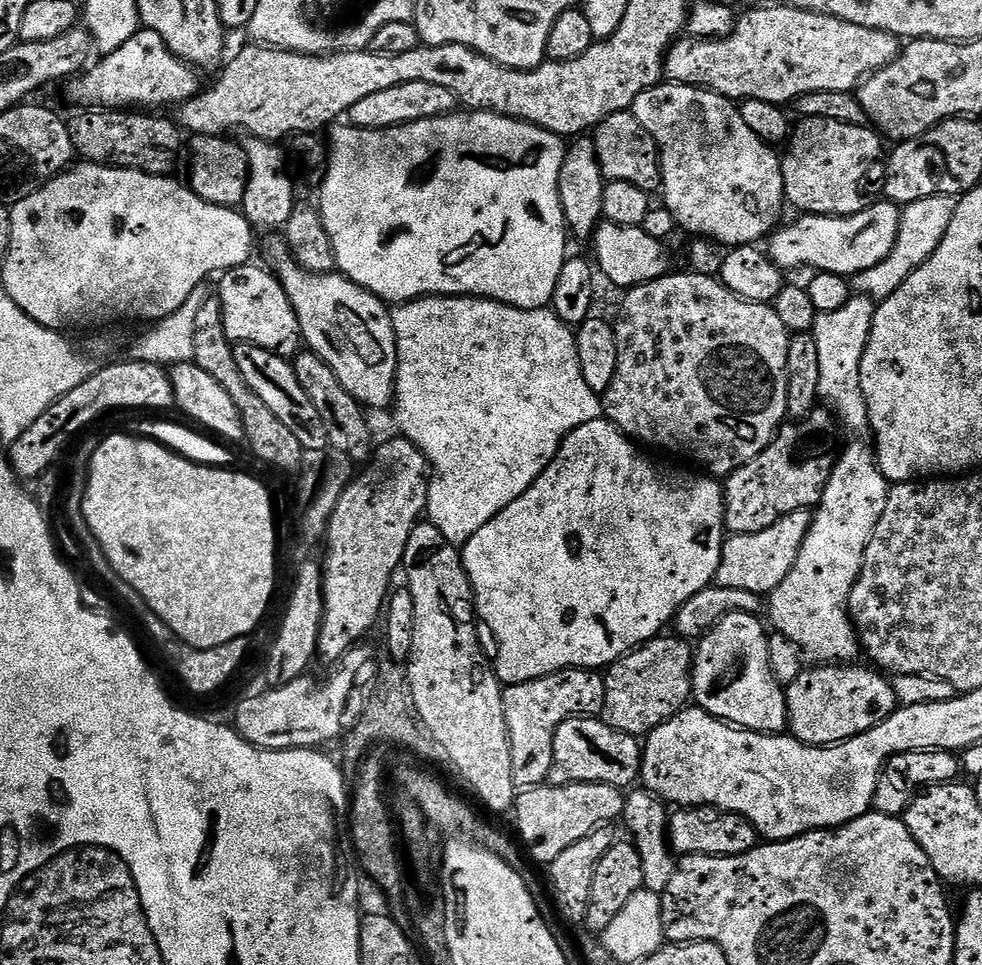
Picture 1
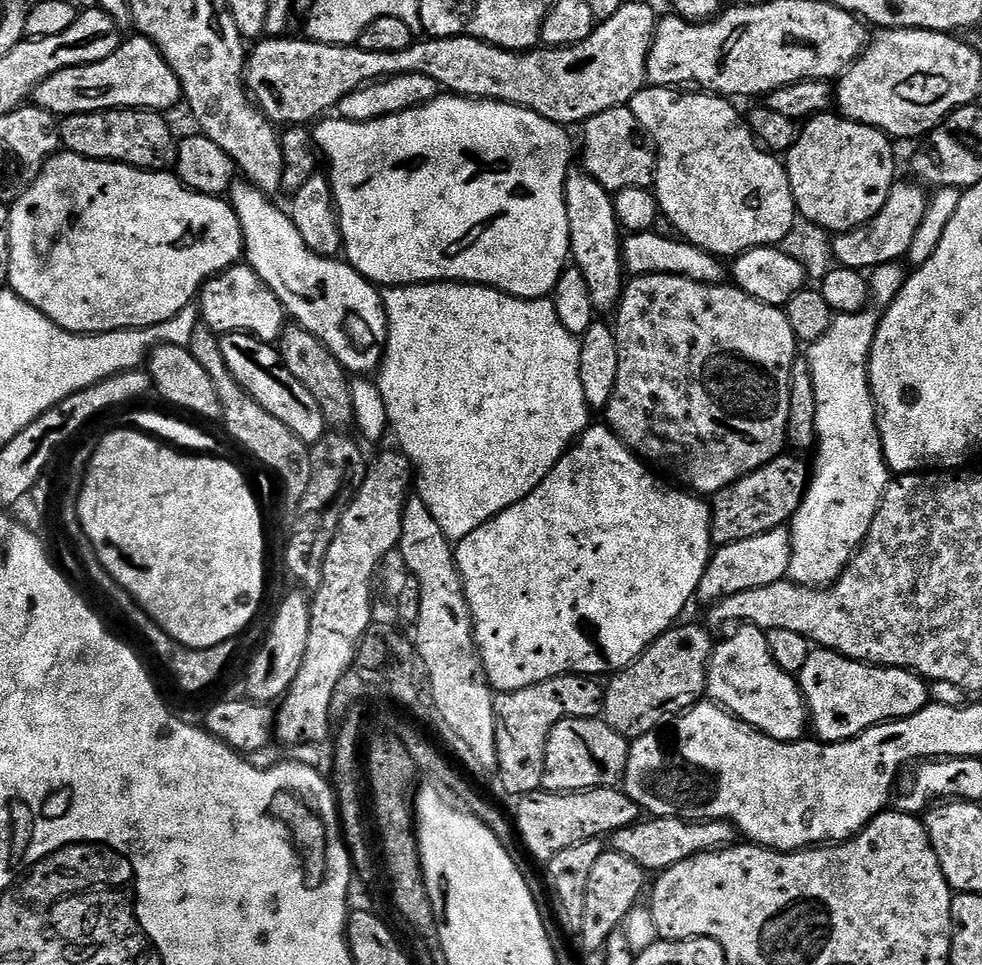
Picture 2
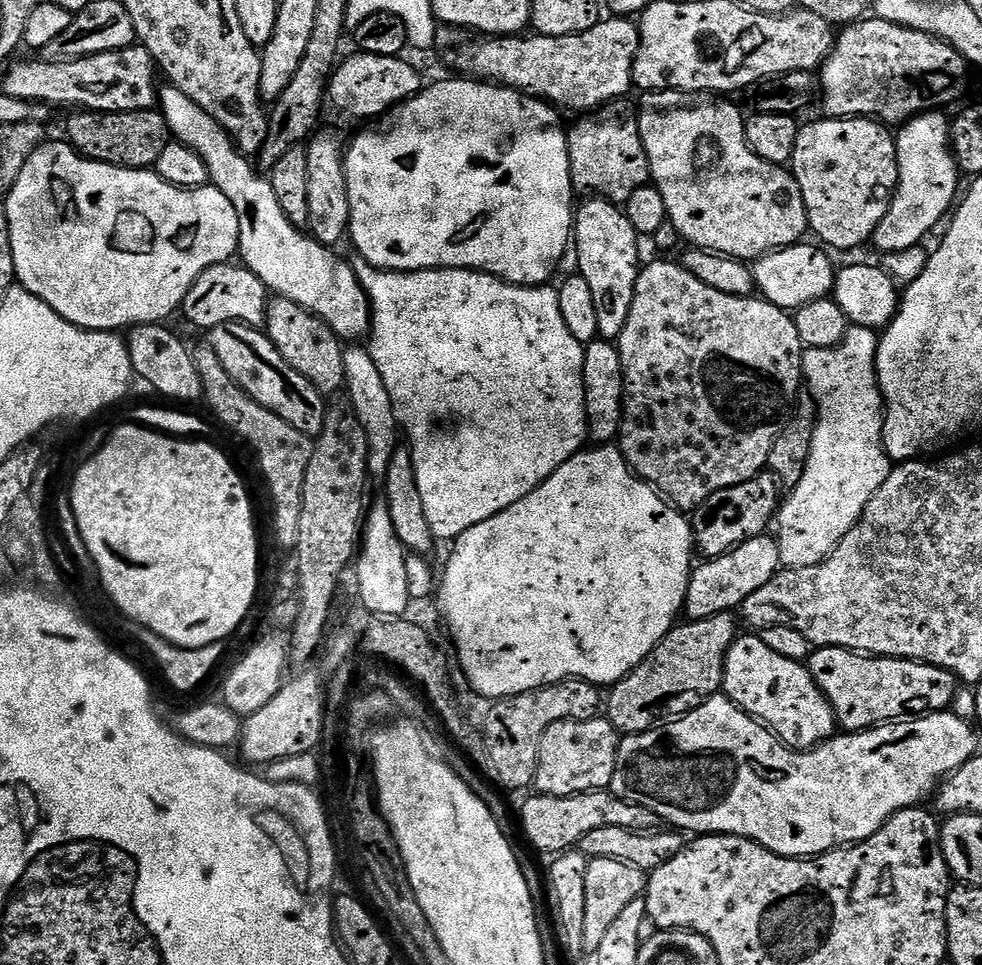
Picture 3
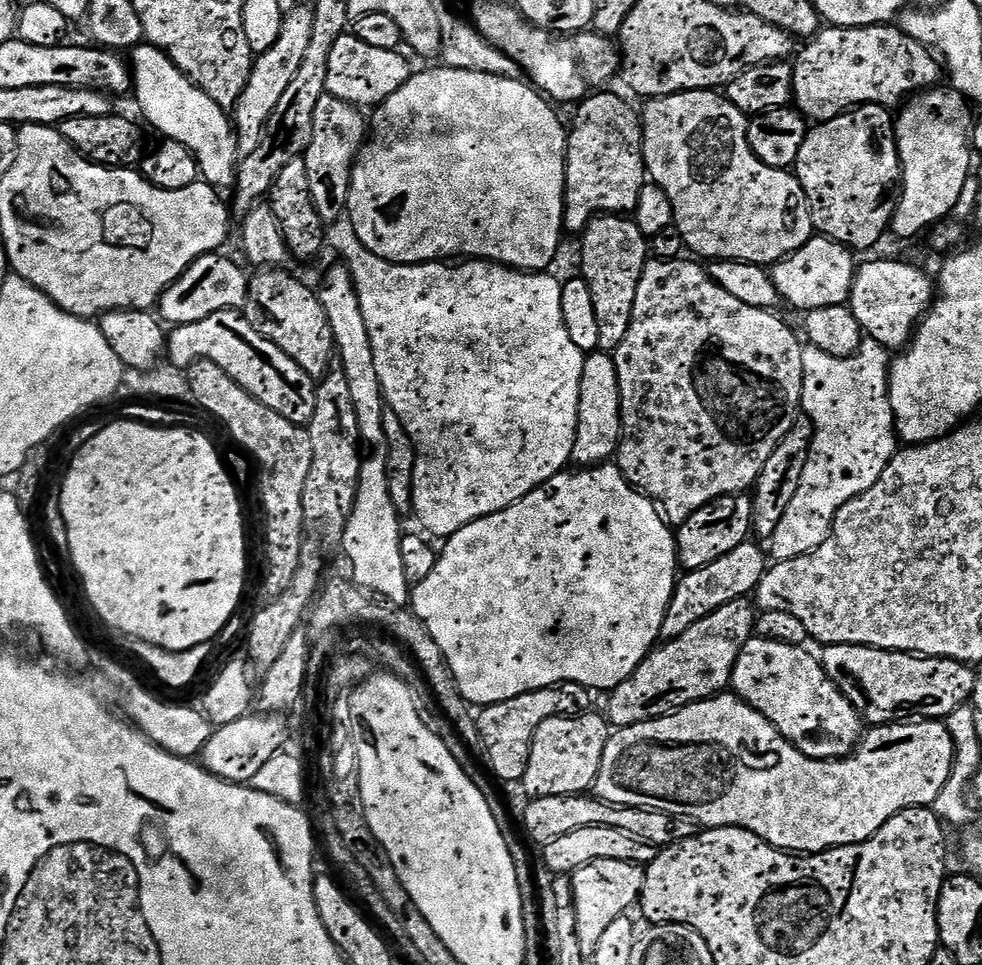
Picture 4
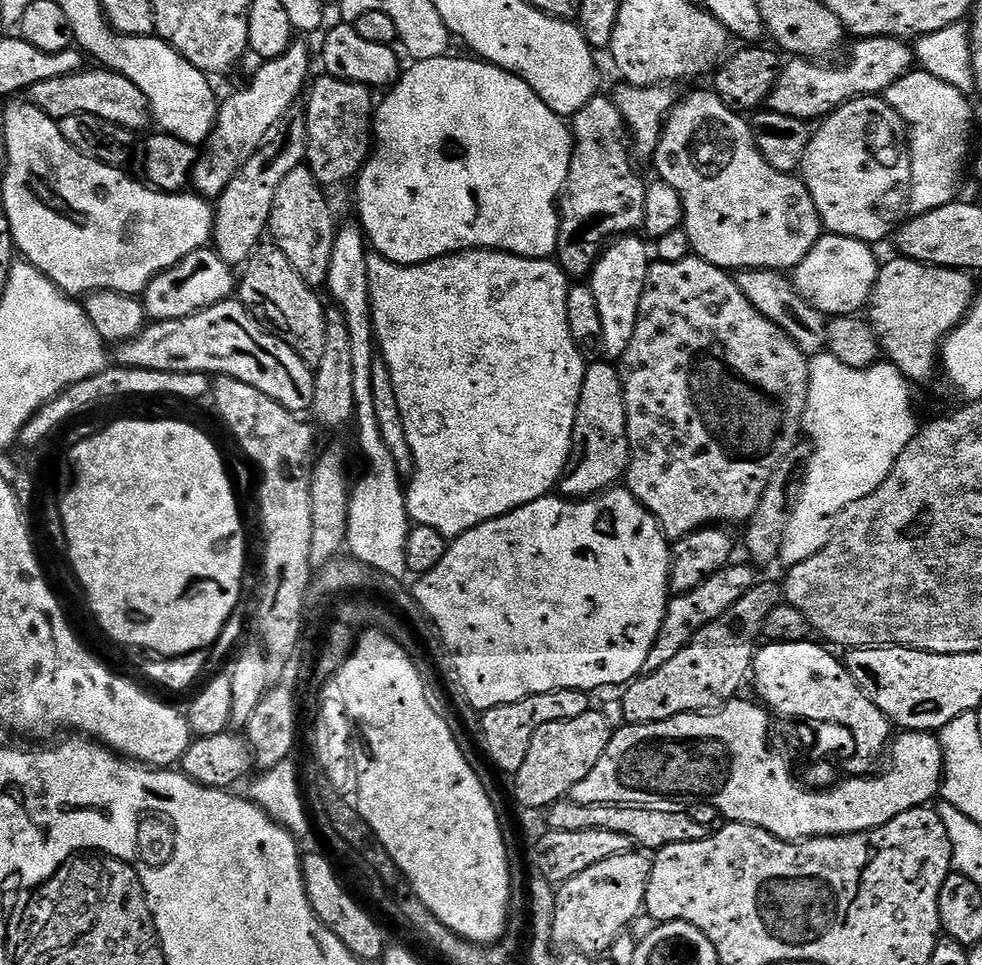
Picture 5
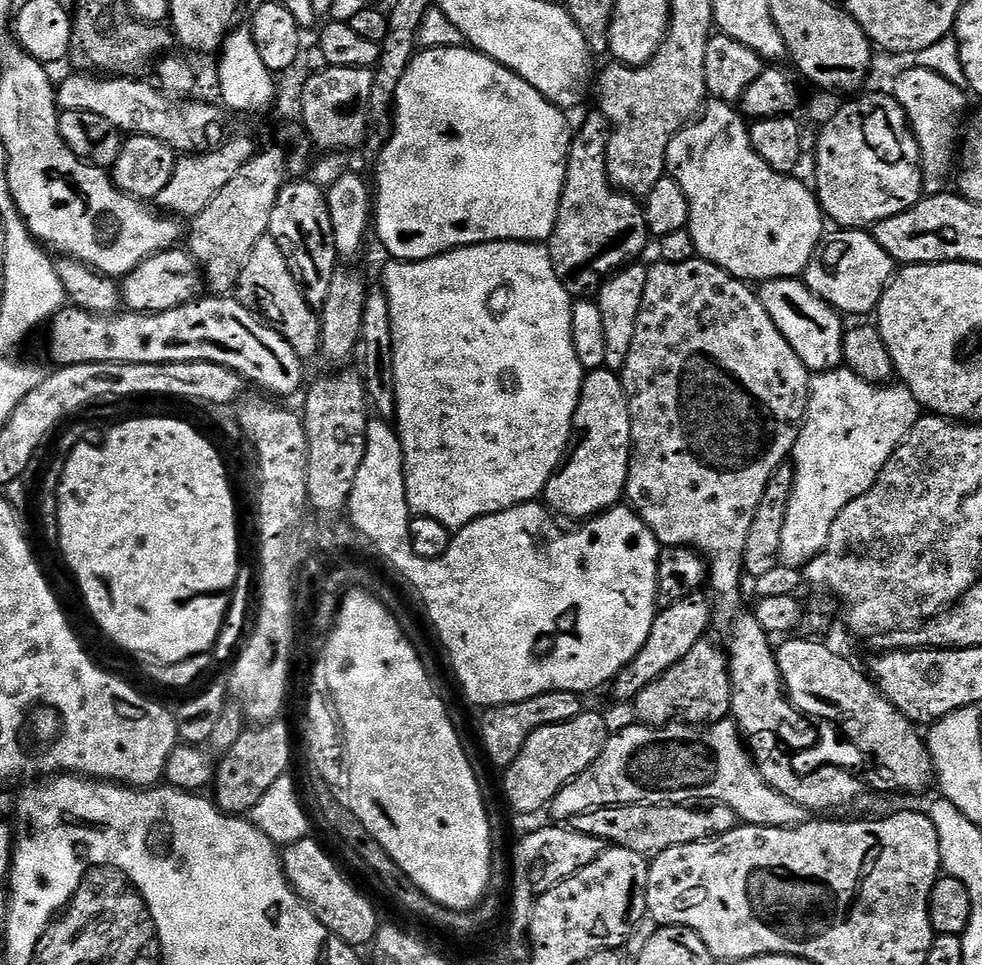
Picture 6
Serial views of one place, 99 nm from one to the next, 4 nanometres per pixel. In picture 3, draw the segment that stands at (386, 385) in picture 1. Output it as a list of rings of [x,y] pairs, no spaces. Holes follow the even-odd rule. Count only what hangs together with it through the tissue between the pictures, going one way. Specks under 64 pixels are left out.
[[[161,87],[158,108],[164,114],[169,133],[179,143],[193,148],[202,162],[206,162],[211,187],[222,190],[222,194],[230,198],[230,206],[238,210],[238,256],[243,267],[254,273],[269,293],[290,298],[317,316],[341,341],[363,341],[369,335],[372,314],[368,310],[368,295],[362,290],[351,263],[347,259],[339,260],[331,247],[320,244],[292,224],[278,206],[270,180],[259,176],[261,173],[254,167],[253,161],[237,149],[224,128],[212,121],[190,98],[186,98],[182,90]]]

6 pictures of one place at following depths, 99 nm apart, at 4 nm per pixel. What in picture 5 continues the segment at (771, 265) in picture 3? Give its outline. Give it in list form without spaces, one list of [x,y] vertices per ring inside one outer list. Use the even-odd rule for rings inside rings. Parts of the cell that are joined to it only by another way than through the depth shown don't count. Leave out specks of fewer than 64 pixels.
[[[821,235],[820,241],[802,258],[802,262],[791,273],[792,284],[802,298],[825,318],[834,316],[855,316],[865,311],[872,299],[876,275],[881,265],[876,264],[873,245],[864,244],[845,236]]]

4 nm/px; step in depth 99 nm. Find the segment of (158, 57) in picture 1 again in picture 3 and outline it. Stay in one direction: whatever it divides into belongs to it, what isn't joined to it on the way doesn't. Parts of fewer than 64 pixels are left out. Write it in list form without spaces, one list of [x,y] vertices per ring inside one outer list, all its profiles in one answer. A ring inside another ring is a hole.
[[[143,46],[110,50],[93,56],[39,59],[20,60],[16,65],[13,63],[4,76],[3,92],[10,94],[10,98],[32,100],[36,104],[67,110],[142,112],[157,107],[158,69],[156,61]]]

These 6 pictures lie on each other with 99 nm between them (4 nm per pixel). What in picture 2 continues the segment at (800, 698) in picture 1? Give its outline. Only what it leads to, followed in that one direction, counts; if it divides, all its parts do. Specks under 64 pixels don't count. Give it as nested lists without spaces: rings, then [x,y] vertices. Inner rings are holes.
[[[817,647],[810,658],[806,658],[806,666],[802,666],[798,674],[798,683],[808,704],[811,731],[815,739],[826,744],[852,740],[876,724],[912,716],[930,703],[929,685],[907,668],[865,664],[830,648]]]

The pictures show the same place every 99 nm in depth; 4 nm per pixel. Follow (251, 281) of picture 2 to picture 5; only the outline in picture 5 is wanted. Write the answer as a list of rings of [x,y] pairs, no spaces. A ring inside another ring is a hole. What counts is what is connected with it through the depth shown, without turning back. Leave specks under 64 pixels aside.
[[[211,247],[194,250],[182,262],[160,272],[148,284],[142,293],[144,311],[149,321],[186,318],[195,312],[206,310],[215,304],[221,304],[237,291],[238,276],[233,265],[227,264]]]

